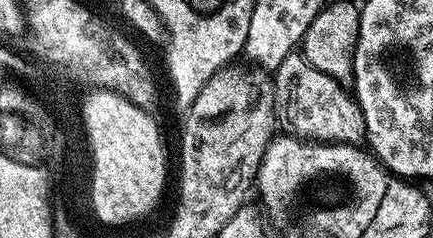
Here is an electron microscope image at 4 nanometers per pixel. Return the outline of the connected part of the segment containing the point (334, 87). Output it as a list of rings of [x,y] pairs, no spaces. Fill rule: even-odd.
[[[292,53],[285,57],[285,61],[281,61],[281,65],[273,73],[275,84],[271,87],[271,99],[275,102],[273,106],[274,118],[284,123],[288,132],[294,133],[296,136],[302,137],[307,141],[332,141],[334,143],[350,143],[359,145],[364,142],[364,121],[363,114],[359,108],[359,104],[355,102],[352,92],[347,91],[342,82],[333,77],[329,77],[329,73],[321,73],[321,69],[313,69],[313,65],[309,65],[309,61],[304,59],[302,54]]]

